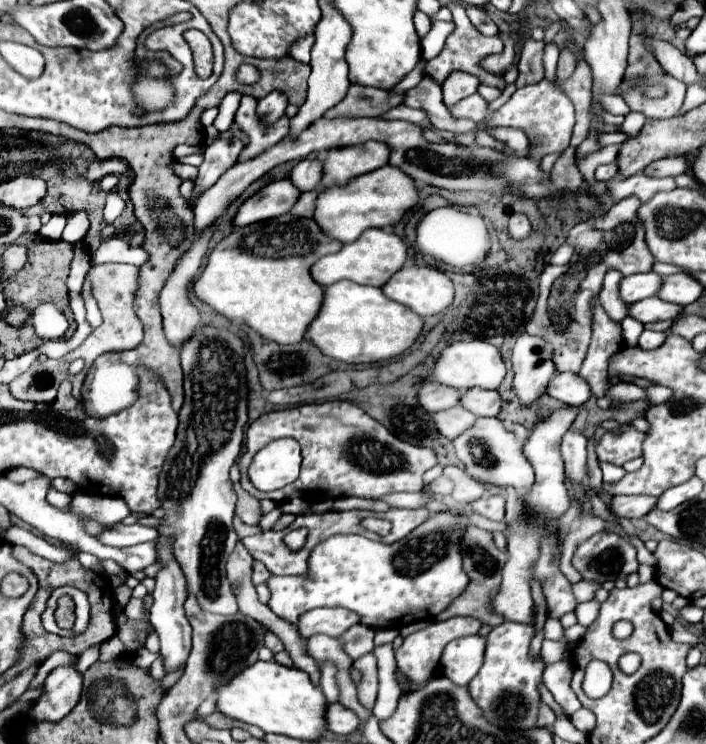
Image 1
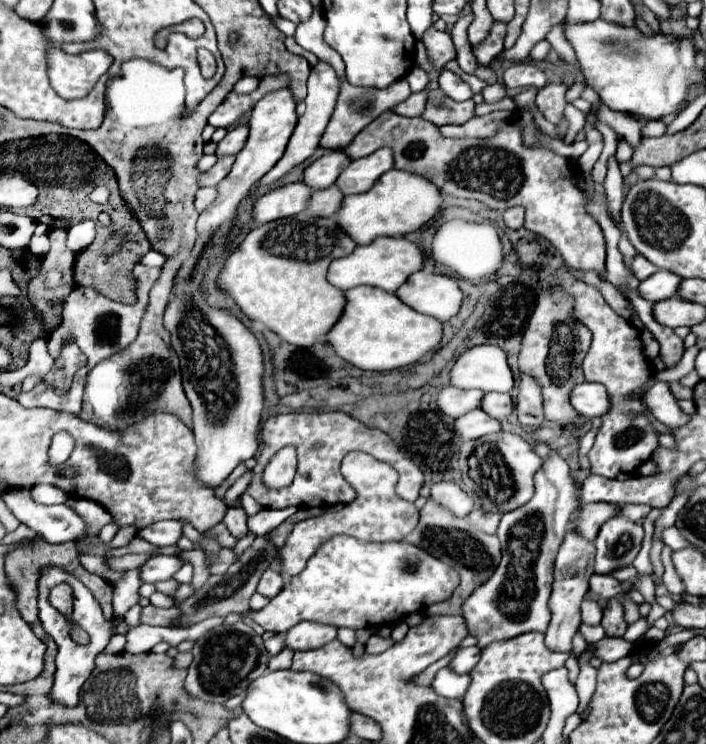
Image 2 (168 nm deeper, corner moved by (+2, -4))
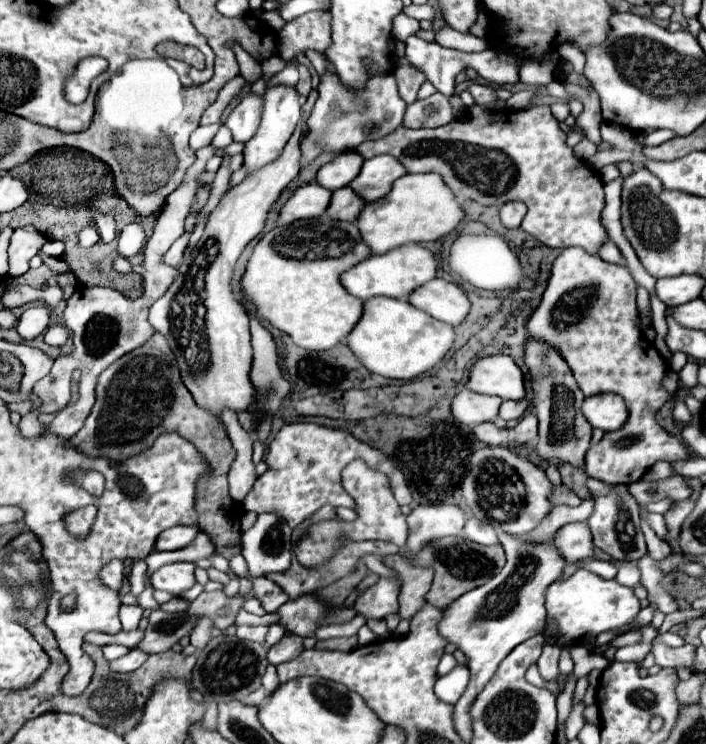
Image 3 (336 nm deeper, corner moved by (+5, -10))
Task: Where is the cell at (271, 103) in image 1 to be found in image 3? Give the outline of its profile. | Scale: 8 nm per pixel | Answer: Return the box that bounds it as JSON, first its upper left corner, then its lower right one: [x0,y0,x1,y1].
[243,87,301,173]

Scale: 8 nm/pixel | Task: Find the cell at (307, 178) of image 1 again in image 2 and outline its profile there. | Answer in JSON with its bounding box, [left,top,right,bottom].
[304,151,352,189]

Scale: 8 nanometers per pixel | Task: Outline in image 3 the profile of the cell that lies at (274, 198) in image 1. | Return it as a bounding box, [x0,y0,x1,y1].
[279,183,331,225]

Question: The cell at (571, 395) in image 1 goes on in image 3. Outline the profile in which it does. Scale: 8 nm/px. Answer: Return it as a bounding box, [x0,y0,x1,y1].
[581,393,627,431]

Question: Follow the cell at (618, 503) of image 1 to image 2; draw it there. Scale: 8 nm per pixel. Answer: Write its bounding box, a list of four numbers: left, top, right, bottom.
[574,503,618,541]

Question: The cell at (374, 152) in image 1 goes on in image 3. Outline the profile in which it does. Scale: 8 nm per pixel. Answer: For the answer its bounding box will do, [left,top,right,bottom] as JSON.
[349,155,405,201]

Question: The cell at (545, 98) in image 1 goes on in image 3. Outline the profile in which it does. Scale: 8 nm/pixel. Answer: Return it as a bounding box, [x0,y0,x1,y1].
[403,93,455,129]

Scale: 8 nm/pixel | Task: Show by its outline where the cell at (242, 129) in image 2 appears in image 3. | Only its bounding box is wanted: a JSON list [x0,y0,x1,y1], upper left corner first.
[225,93,261,143]

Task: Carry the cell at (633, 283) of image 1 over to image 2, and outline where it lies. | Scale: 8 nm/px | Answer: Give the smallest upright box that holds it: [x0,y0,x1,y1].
[640,271,682,303]

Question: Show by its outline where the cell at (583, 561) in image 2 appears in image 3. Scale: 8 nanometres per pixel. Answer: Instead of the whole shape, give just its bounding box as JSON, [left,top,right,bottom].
[537,645,561,679]

